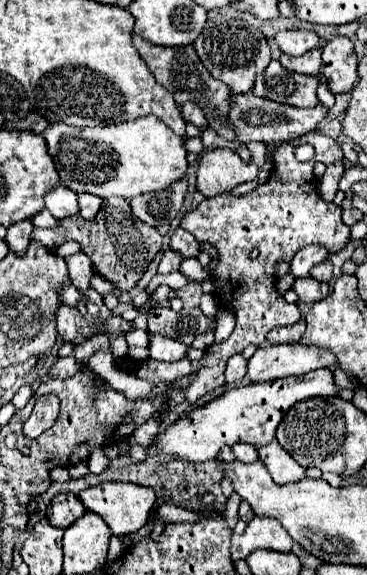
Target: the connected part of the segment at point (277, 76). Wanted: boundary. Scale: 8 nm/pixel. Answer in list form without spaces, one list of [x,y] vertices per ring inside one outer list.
[[[270,61],[266,71],[256,77],[252,93],[294,107],[316,107],[320,103],[316,95],[318,85],[318,77],[290,73],[278,61]]]

